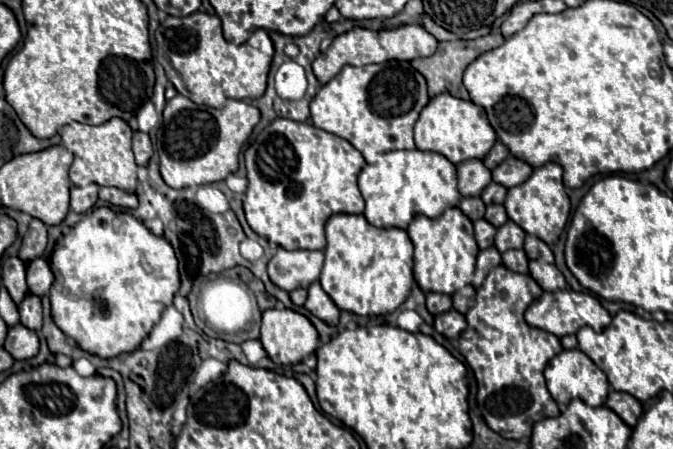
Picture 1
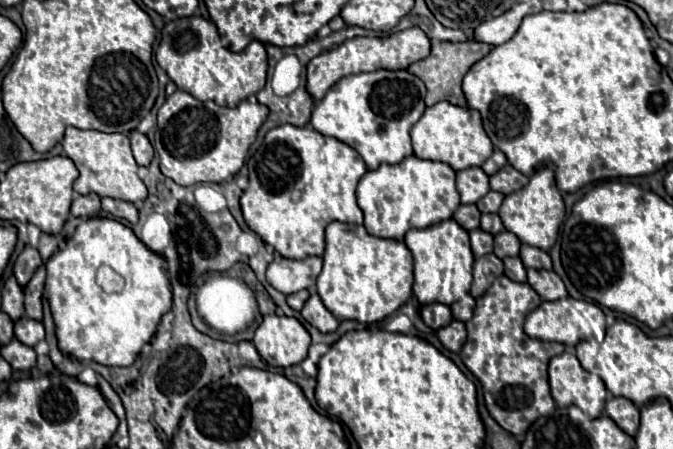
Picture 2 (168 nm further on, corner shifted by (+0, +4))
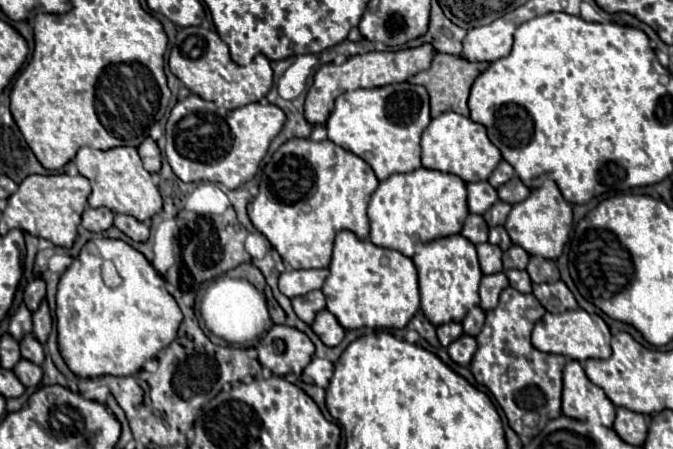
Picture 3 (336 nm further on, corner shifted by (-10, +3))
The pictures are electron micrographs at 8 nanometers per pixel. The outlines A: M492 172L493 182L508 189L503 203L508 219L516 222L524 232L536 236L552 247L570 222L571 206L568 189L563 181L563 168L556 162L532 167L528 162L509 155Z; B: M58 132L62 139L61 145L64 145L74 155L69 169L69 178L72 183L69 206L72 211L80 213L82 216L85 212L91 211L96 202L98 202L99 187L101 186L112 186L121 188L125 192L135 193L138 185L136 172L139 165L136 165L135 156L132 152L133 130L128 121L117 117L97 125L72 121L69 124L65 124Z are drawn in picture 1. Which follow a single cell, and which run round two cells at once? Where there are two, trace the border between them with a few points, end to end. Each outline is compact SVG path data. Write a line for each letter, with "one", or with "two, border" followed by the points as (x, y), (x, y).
A: two, border (533, 167), (531, 174), (523, 181), (507, 188)
B: two, border (72, 184), (83, 185), (92, 182), (98, 187)

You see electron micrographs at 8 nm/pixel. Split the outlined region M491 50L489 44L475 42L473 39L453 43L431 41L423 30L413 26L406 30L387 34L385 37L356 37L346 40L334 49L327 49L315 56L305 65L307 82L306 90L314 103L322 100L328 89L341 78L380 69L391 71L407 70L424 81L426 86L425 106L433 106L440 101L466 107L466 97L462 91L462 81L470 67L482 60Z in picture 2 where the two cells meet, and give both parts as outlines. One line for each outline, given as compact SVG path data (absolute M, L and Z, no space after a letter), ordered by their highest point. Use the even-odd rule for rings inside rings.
M416 26L402 30L402 32L387 34L382 38L356 37L346 40L334 49L327 49L319 56L315 56L305 65L306 90L312 101L316 103L322 100L328 93L328 89L332 88L332 85L336 84L341 78L353 76L353 74L375 72L380 69L407 70L415 62L428 57L430 51L431 40L424 34L423 30Z
M473 39L465 42L453 43L431 41L431 51L424 60L415 62L408 68L408 72L418 76L426 86L425 106L433 106L440 101L466 107L466 97L462 91L462 81L470 67L482 60L491 50L489 44L475 42Z

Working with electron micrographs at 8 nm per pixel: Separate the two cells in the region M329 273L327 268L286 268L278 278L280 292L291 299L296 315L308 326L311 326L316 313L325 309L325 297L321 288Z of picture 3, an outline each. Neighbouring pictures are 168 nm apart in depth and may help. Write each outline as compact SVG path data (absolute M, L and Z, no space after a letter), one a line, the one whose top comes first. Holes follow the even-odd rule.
M286 268L278 278L278 288L286 297L293 299L299 295L306 295L310 291L321 290L329 273L327 268Z
M321 290L310 291L310 293L306 293L306 295L293 297L293 299L291 299L291 305L296 315L298 315L302 321L305 321L308 326L311 326L316 313L325 309L325 297L321 293Z

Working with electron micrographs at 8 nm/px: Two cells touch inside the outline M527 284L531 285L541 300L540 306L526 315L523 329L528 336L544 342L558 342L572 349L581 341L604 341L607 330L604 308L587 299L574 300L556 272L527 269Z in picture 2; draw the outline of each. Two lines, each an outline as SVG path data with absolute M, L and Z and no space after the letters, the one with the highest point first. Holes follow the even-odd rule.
M527 269L527 284L538 293L541 301L554 301L569 296L560 276L549 270Z
M571 296L554 301L541 301L540 306L528 313L524 332L536 340L558 342L574 349L581 341L602 343L607 330L605 310L587 299L574 300Z

